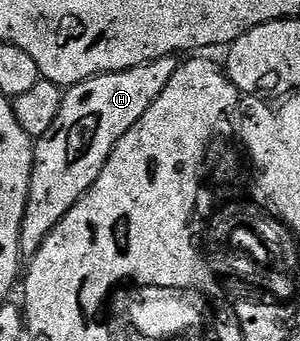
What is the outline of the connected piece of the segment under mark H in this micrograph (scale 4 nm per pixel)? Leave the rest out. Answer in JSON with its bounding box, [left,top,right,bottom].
[21,56,179,259]

